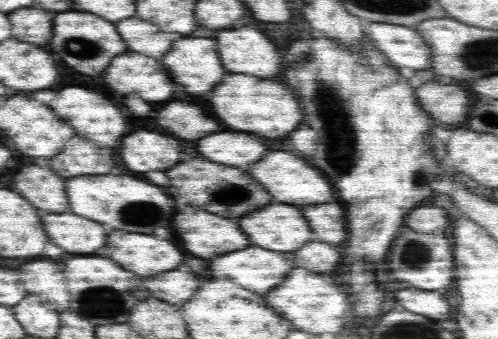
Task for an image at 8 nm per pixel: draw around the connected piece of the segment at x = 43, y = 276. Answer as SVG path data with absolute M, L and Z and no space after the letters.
M35 260L23 264L17 270L17 280L25 282L25 290L29 294L45 294L49 298L57 298L57 310L69 308L69 294L65 288L65 274L55 260Z

